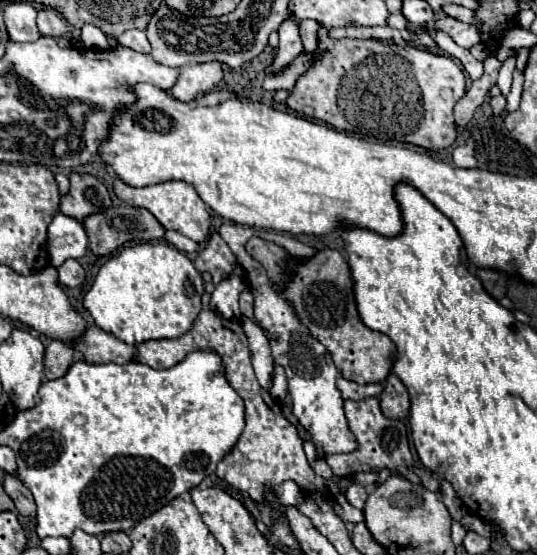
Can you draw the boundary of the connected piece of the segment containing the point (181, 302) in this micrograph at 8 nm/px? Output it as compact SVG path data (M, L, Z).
M141 242L135 246L123 248L119 254L111 256L95 276L91 290L83 298L85 310L93 316L95 324L113 334L115 338L127 344L141 344L145 340L163 340L163 338L179 338L189 332L193 320L201 312L201 296L203 296L203 278L195 270L193 262L185 256L185 252L177 250L167 242Z

